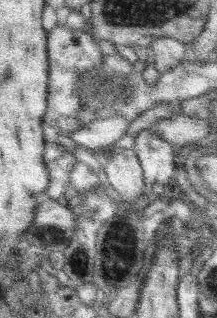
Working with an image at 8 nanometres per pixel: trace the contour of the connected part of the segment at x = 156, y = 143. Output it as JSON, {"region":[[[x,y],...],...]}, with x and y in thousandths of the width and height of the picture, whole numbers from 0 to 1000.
{"region":[[[696,403],[641,415],[618,481],[645,506],[659,582],[677,601],[696,601],[719,579],[770,579],[802,563],[820,465],[714,421]]]}

